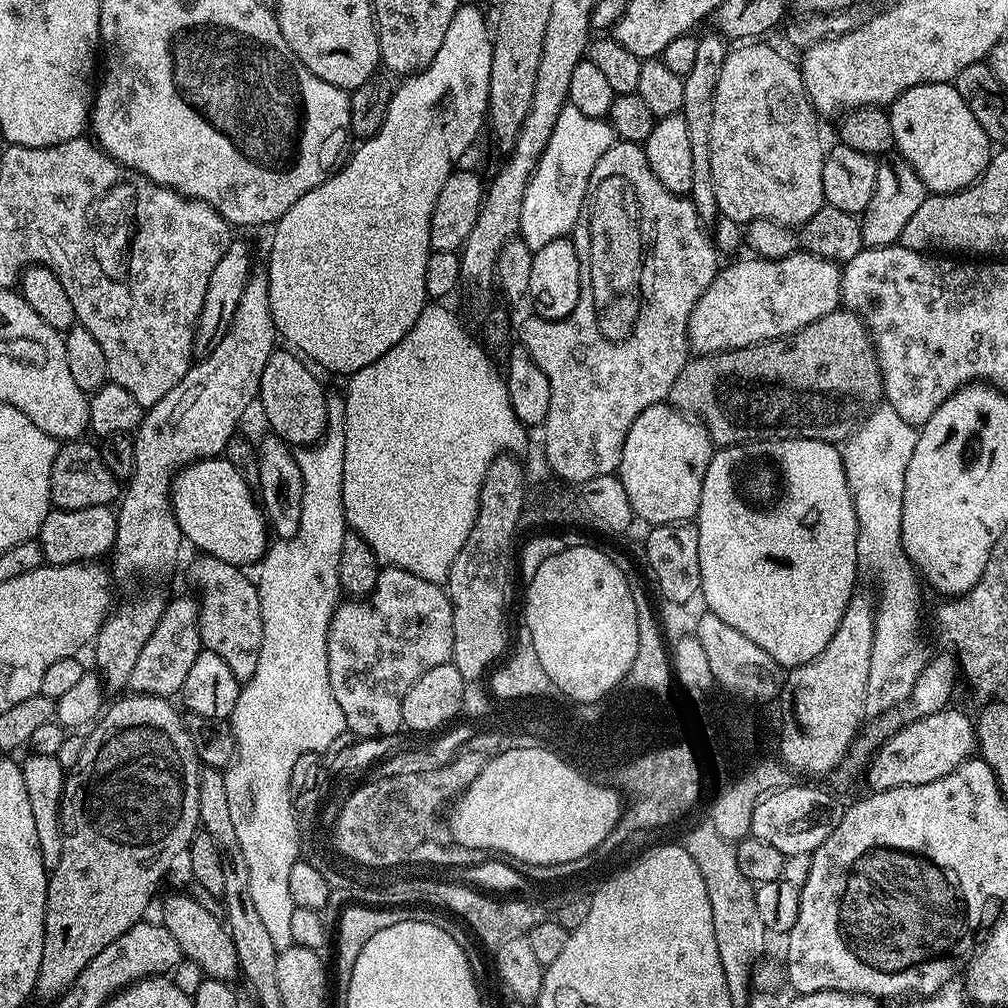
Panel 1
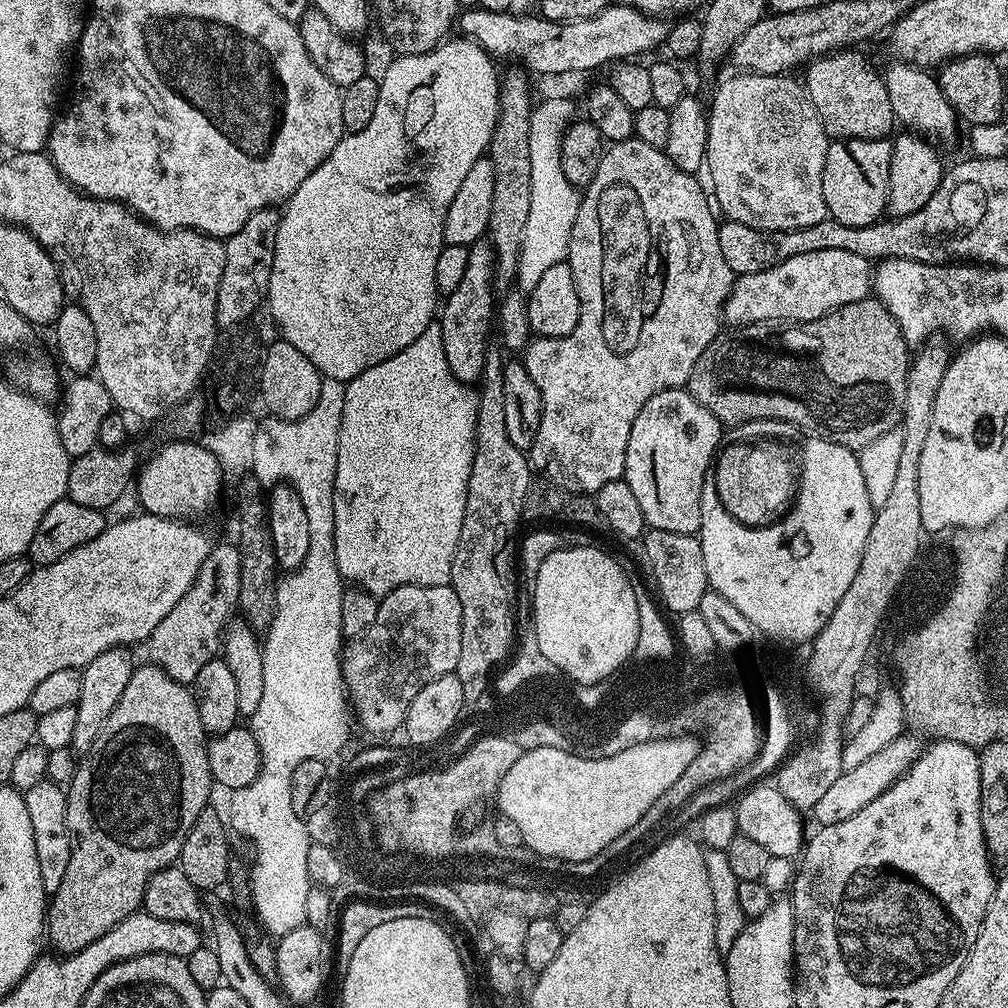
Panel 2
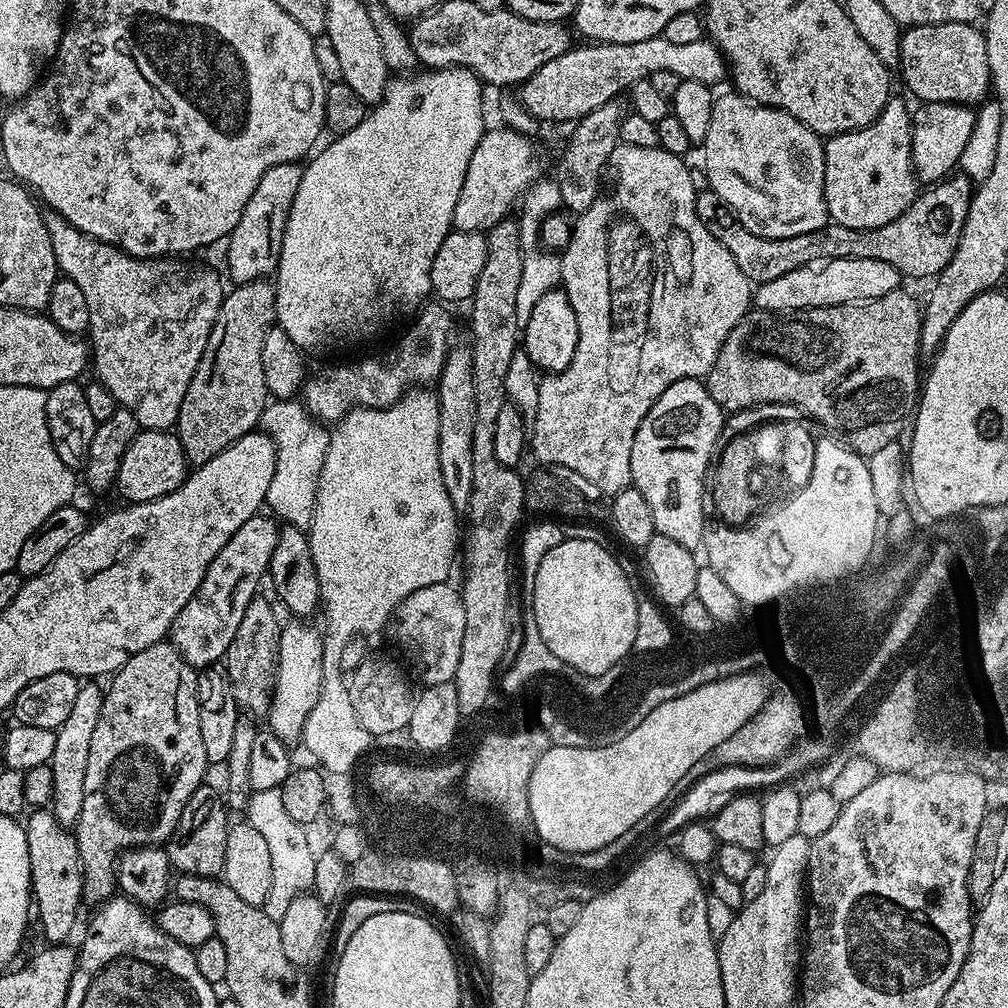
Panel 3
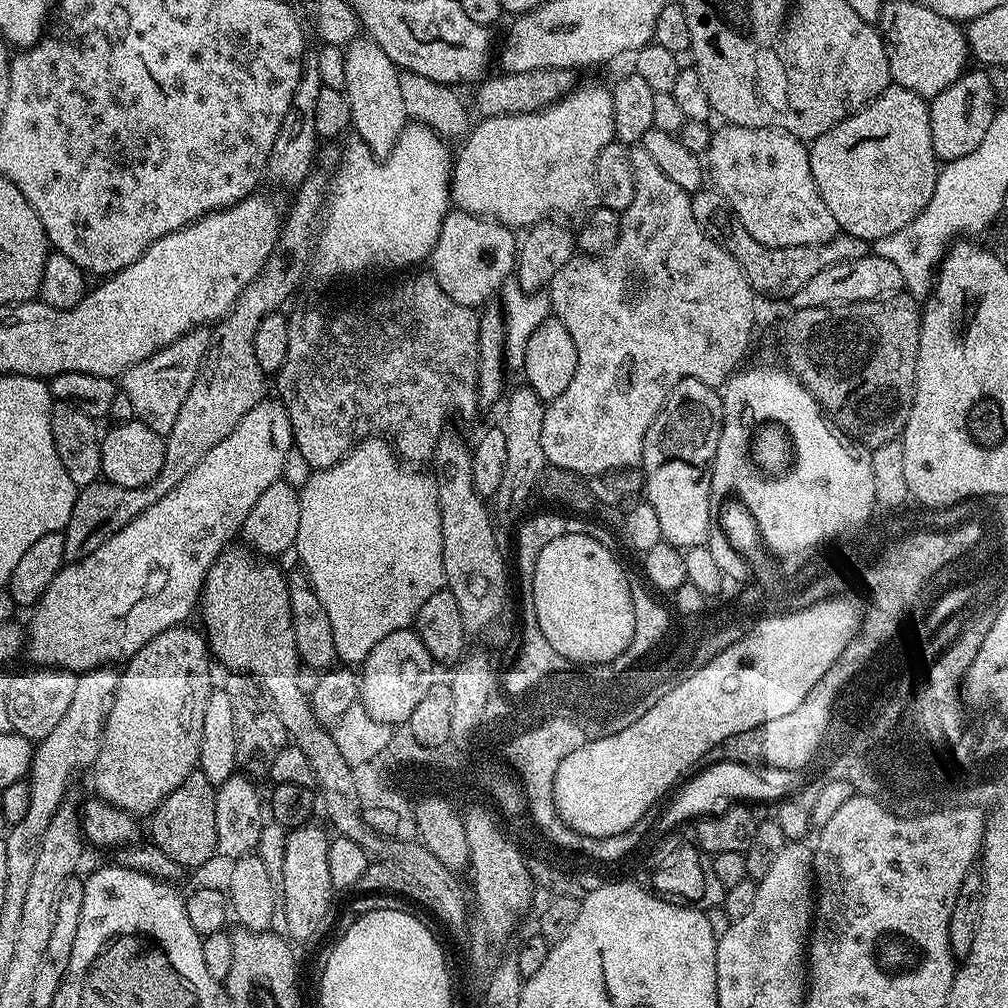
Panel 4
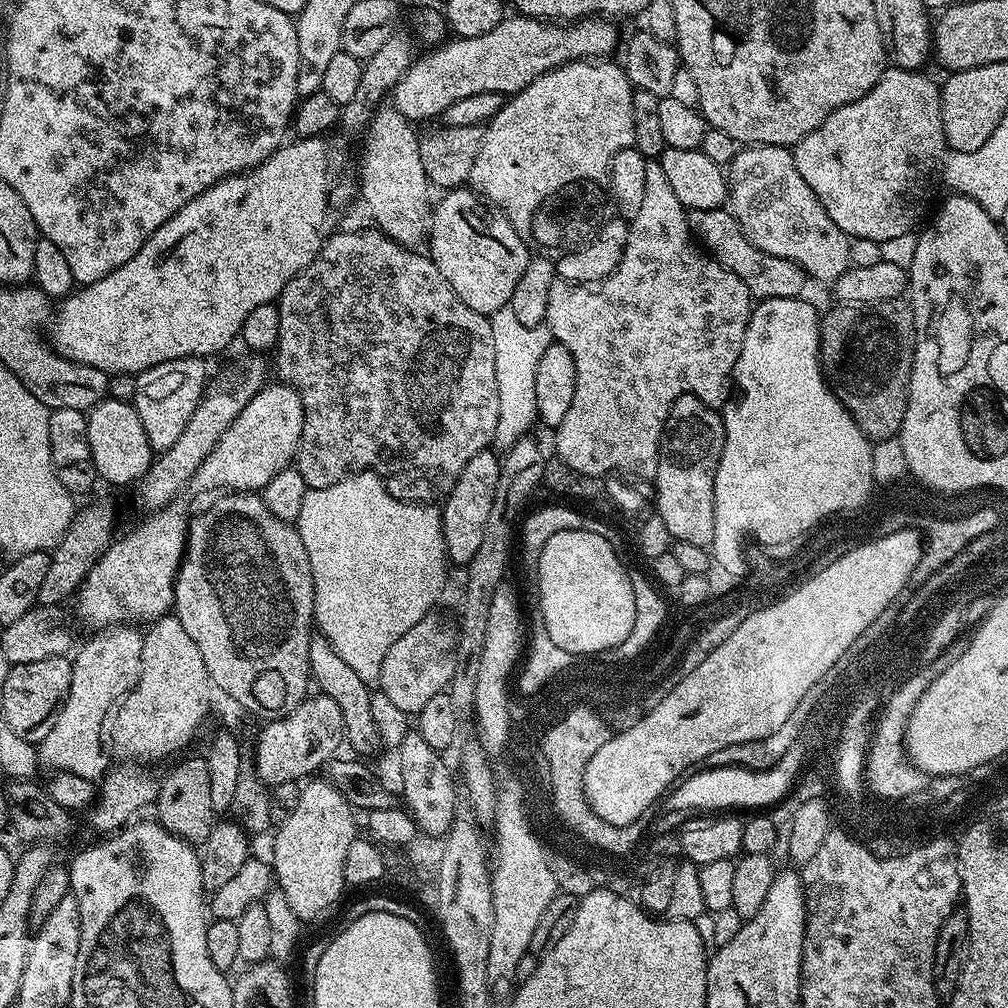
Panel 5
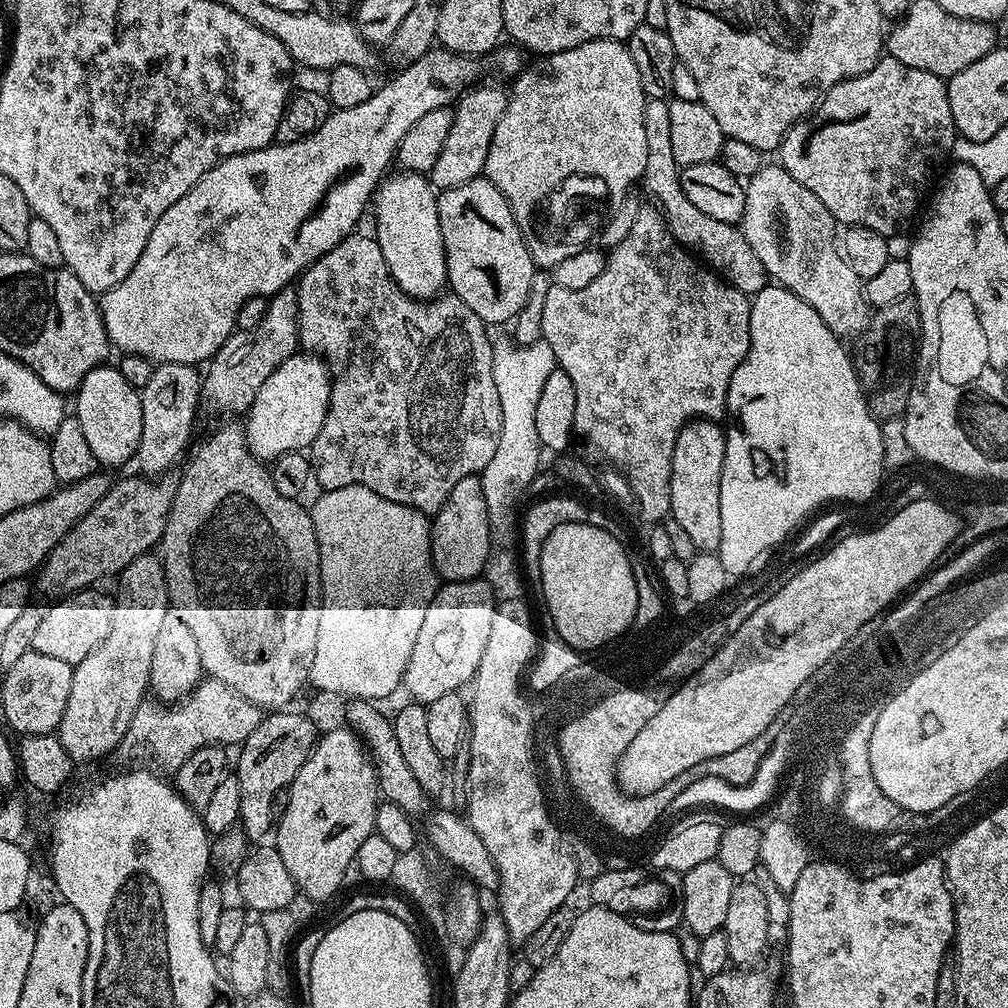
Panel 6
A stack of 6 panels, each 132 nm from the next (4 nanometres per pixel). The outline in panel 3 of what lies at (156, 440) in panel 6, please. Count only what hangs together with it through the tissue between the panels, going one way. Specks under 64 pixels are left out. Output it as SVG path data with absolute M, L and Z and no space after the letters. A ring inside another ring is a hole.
M49 211L44 225L54 246L57 269L70 282L75 282L86 294L90 306L88 332L90 339L90 360L96 364L99 383L114 394L119 407L130 410L144 430L168 430L178 418L182 398L186 398L186 386L198 370L198 362L206 350L210 330L220 313L226 295L225 281L212 268L187 268L184 264L167 264L164 258L138 260L127 256L120 248L82 234L57 212Z

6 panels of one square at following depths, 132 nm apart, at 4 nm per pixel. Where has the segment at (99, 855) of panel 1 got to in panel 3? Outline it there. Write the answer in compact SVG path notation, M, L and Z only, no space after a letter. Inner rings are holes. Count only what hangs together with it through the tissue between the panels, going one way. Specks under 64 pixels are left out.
M161 642L154 646L146 646L146 650L138 650L123 666L107 681L104 701L102 702L102 714L98 714L98 722L94 725L94 734L90 738L90 762L86 762L86 794L82 798L82 814L78 814L78 822L74 825L74 835L78 854L82 858L82 870L84 871L84 900L99 906L106 900L112 899L117 891L116 865L120 853L130 848L147 848L149 846L163 845L172 836L172 832L178 826L178 818L182 818L182 810L186 810L186 802L190 802L190 794L198 790L205 783L204 776L210 771L210 765L206 758L206 749L202 747L202 730L198 730L198 698L196 697L197 669L191 668L178 654L178 650L170 642Z

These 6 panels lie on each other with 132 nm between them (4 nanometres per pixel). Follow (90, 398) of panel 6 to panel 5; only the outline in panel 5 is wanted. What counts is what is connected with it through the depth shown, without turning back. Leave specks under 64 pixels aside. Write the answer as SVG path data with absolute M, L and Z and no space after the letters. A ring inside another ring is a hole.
M106 398L87 413L90 454L96 467L96 475L108 484L135 485L148 472L154 459L142 418L138 418L135 407L126 402Z

